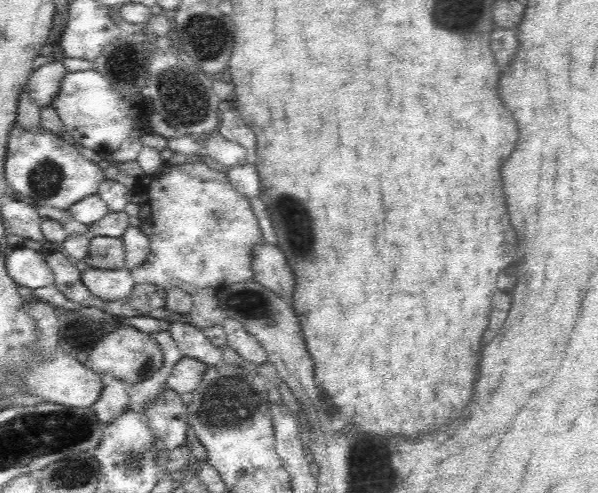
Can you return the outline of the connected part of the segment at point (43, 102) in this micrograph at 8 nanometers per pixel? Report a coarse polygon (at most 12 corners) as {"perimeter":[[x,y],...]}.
{"perimeter":[[47,62],[34,70],[25,85],[40,109],[60,91],[66,67]]}

